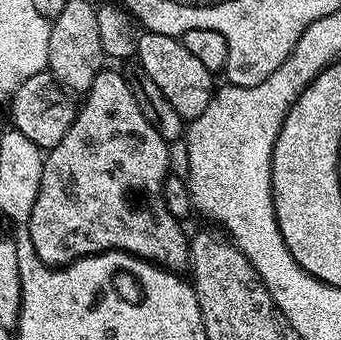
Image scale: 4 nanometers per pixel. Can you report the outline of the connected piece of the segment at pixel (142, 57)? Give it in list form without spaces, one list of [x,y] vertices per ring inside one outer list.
[[[149,32],[139,33],[136,62],[160,87],[160,92],[164,92],[168,104],[176,108],[176,112],[183,120],[198,118],[200,112],[208,108],[208,104],[215,96],[215,75],[208,68],[204,68],[204,64],[200,64],[200,60],[196,60],[196,56],[192,56],[192,52],[188,52],[188,48],[184,48],[184,44],[178,38]]]

